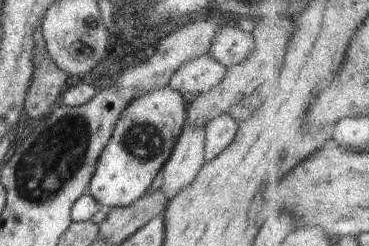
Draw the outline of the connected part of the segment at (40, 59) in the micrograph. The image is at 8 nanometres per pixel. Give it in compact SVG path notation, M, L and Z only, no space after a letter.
M41 25L34 29L33 38L34 73L25 97L25 110L30 117L41 119L48 116L53 107L60 102L61 95L67 88L66 81L69 75L50 59Z

